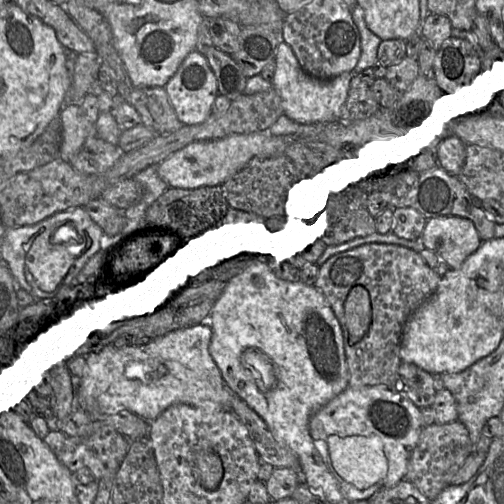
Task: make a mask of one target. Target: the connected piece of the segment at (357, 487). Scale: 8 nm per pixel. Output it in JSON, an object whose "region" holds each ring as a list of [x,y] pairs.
{"region":[[[383,385],[348,386],[309,423],[313,442],[324,441],[328,445],[333,467],[327,467],[336,478],[345,502],[368,500],[380,489],[392,488],[405,479],[422,428],[420,409],[407,396]]]}

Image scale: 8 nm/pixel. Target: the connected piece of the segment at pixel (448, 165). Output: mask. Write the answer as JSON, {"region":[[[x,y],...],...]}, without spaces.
{"region":[[[452,133],[441,134],[431,150],[437,164],[451,175],[458,175],[466,157],[465,143]]]}

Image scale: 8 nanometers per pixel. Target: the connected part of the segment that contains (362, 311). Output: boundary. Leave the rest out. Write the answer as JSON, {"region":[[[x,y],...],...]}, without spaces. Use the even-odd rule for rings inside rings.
{"region":[[[354,285],[344,302],[345,323],[351,343],[359,342],[369,330],[372,318],[368,291],[362,285]]]}

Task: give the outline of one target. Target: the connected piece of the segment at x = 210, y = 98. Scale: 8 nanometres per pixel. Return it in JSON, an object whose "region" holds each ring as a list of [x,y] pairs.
{"region":[[[197,50],[191,51],[182,61],[175,74],[165,85],[169,101],[183,126],[205,123],[212,114],[218,93],[216,77],[210,68],[206,56]]]}

